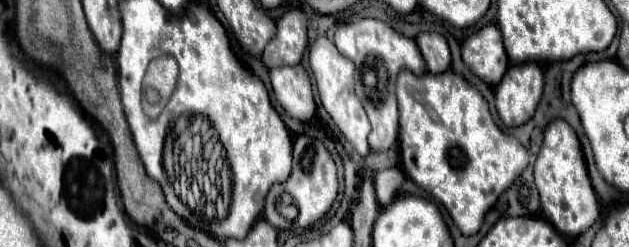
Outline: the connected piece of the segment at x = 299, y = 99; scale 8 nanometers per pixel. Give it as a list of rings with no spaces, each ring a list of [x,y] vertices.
[[[303,65],[275,67],[269,75],[273,95],[283,111],[297,121],[309,121],[315,113],[315,101],[311,81]]]

